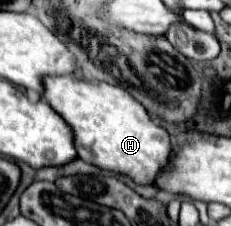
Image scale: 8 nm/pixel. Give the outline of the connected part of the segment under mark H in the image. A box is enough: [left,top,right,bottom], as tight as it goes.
[45,74,171,186]

